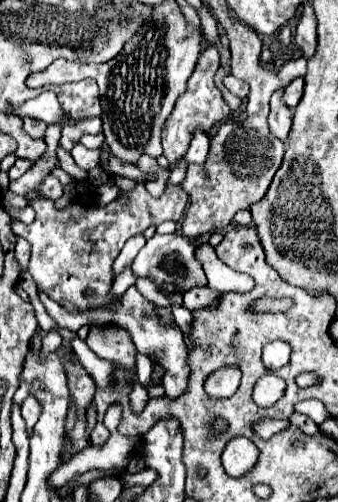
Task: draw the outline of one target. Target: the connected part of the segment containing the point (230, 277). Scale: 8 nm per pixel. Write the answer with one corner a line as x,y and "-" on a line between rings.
208,243
198,245
194,255
196,255
196,259
200,261
200,265
202,265
204,273
206,273
210,289
220,291
220,293
224,293
224,291
246,293
246,291
250,291
254,287
252,277
242,275
242,273
230,269
228,265
224,265
222,261
218,261
214,249

